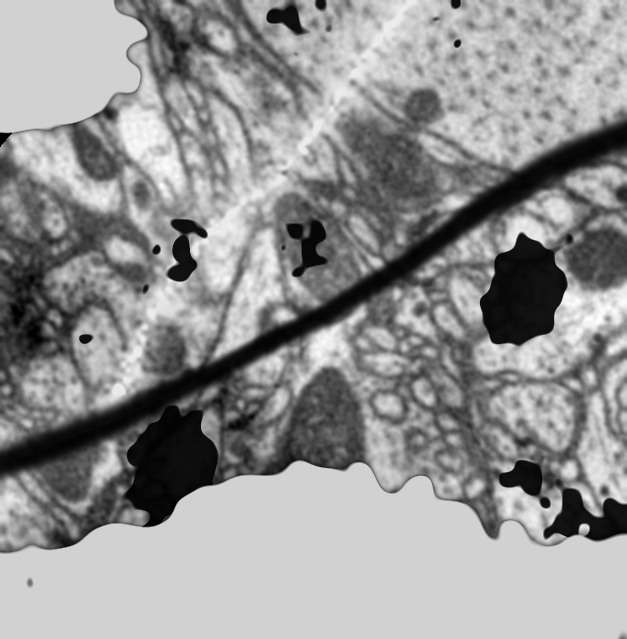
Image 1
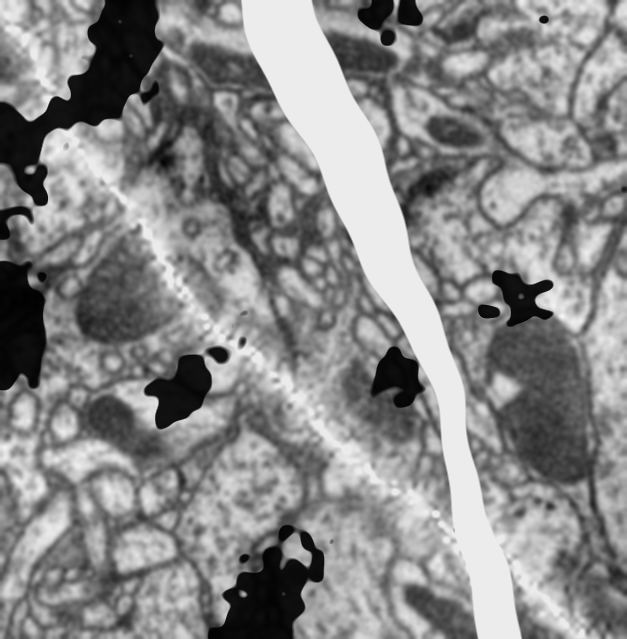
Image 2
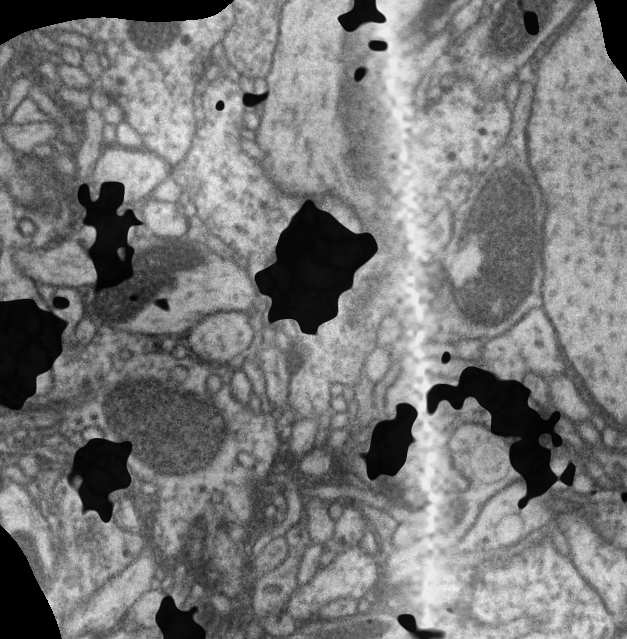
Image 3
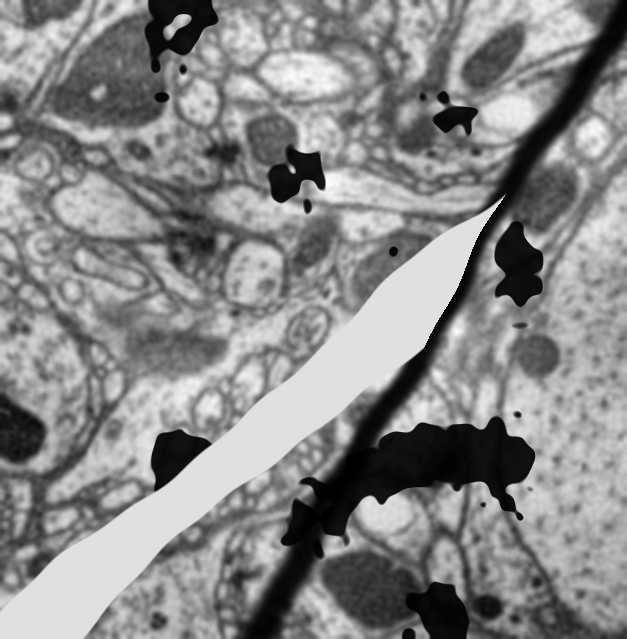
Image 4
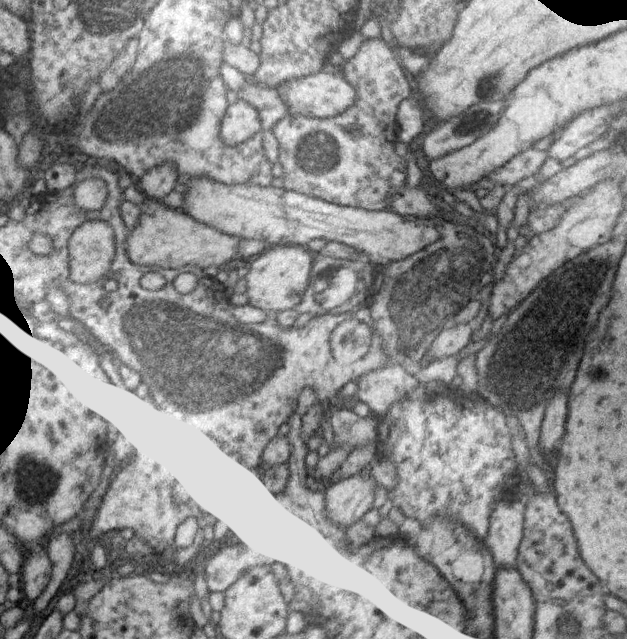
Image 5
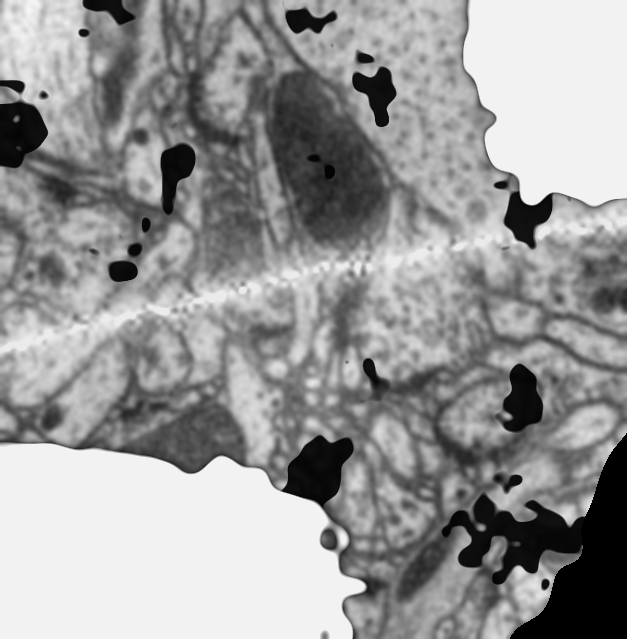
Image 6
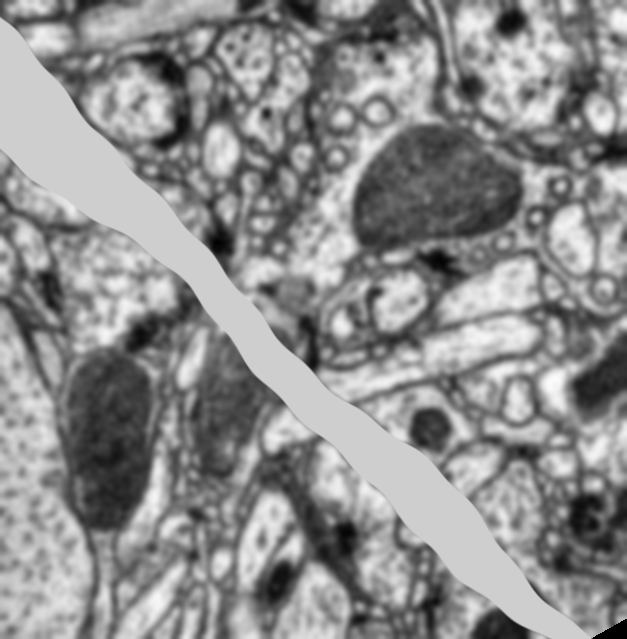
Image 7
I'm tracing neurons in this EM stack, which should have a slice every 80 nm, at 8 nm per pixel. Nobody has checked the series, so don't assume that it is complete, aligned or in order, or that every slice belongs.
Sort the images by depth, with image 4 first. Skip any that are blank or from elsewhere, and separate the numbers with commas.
4, 1, 5, 7, 6, 2, 3

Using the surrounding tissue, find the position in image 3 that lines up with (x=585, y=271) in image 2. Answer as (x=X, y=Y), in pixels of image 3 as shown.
(x=547, y=366)

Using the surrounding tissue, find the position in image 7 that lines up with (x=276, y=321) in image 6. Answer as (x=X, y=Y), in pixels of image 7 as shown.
(x=269, y=294)

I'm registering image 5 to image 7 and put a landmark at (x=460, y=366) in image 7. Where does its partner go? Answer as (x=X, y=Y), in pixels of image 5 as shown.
(x=262, y=190)

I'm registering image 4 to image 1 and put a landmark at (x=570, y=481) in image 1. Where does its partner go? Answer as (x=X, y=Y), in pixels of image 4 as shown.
(x=220, y=627)

